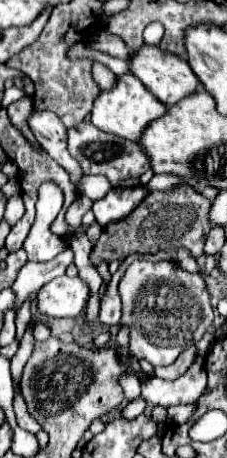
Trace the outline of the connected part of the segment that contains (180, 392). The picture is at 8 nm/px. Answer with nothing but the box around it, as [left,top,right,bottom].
[142,364,206,406]

